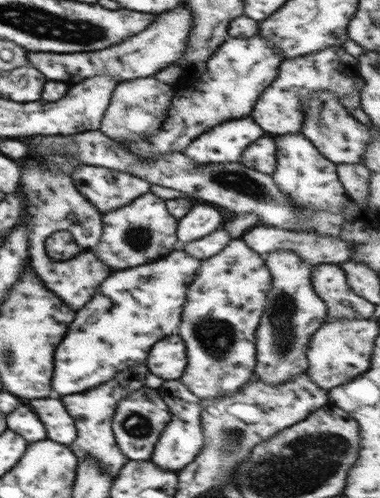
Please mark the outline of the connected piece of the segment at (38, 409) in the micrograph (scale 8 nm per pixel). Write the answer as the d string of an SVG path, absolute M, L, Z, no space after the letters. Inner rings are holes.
M34 399L28 401L28 405L42 419L48 431L48 439L72 446L72 442L77 438L77 426L74 425L74 419L66 413L60 399Z

